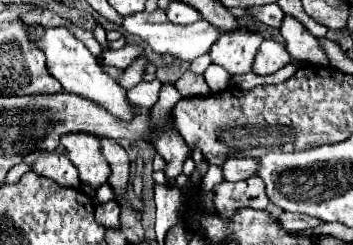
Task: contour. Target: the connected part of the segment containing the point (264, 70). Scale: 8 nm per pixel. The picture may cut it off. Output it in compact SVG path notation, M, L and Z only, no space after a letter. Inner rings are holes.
M267 39L267 41L261 43L261 47L257 51L257 57L255 57L255 63L253 63L253 73L271 75L271 73L279 71L281 67L285 67L289 63L303 63L303 61L291 57L289 51L285 49L285 45L277 43L273 39Z

